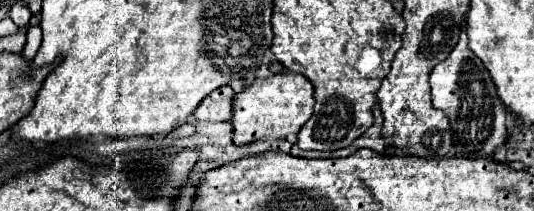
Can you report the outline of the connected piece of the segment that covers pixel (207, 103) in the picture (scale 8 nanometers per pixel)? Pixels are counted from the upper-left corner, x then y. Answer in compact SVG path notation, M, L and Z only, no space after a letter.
M230 85L218 87L202 99L196 107L194 117L200 121L230 121L232 119L232 97L234 91Z

